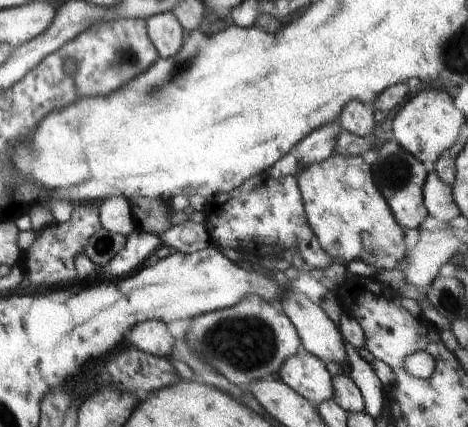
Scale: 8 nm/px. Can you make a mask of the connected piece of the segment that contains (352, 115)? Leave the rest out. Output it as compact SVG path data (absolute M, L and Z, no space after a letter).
M360 101L346 103L337 121L342 130L354 133L358 137L368 137L376 127L372 107L362 105Z

